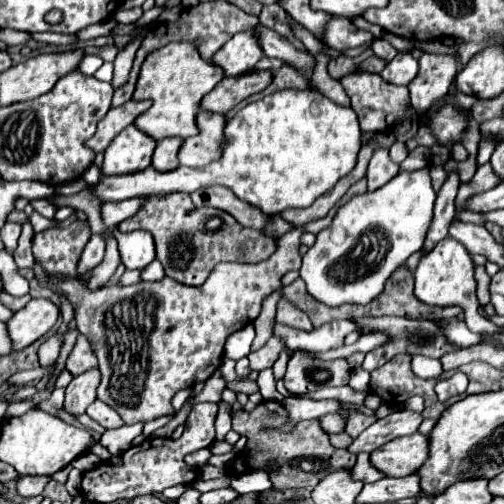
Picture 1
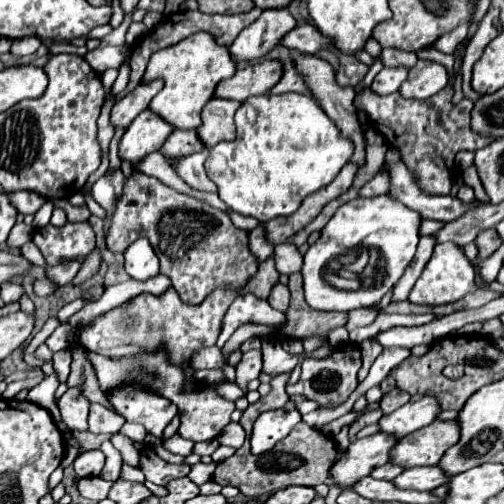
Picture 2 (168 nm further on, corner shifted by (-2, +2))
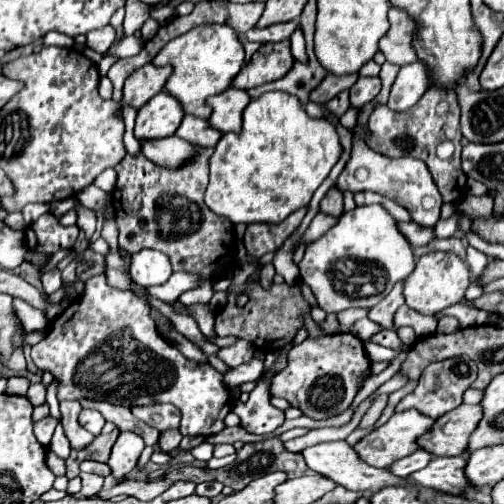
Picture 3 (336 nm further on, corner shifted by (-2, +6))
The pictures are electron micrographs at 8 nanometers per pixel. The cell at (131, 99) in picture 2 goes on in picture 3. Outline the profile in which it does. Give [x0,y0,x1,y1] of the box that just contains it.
[123,63,173,109]

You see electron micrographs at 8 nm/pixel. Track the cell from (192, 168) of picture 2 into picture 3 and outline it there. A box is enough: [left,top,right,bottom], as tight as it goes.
[141,135,195,169]

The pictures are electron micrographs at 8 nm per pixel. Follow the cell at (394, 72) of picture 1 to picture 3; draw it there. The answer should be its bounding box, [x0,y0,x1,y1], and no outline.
[349,77,381,109]

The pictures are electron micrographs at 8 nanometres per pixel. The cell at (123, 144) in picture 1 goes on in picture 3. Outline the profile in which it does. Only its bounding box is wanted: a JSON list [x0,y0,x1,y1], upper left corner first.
[135,91,183,139]

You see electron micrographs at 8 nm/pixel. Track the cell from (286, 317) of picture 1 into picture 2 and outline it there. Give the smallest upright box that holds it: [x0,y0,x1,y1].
[267,283,291,313]

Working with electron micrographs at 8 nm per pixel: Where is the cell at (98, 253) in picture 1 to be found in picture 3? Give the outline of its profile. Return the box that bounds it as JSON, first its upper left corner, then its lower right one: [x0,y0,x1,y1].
[41,269,61,295]

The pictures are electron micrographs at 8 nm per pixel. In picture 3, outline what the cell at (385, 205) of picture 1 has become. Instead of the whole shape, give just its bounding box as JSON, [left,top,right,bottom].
[299,205,415,313]

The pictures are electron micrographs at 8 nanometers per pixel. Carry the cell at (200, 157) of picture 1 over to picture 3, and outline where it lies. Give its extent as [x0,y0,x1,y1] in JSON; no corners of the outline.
[207,87,251,133]

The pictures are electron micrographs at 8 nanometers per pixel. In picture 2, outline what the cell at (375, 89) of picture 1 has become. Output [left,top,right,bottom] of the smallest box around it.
[355,85,495,195]

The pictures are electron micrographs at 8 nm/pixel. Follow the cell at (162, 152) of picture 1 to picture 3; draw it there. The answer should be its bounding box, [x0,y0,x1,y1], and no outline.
[177,115,221,147]

